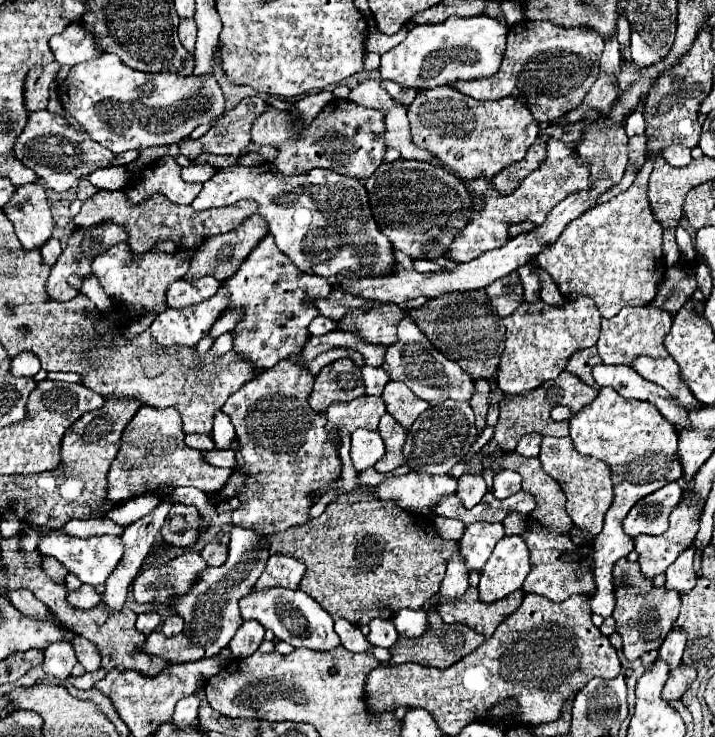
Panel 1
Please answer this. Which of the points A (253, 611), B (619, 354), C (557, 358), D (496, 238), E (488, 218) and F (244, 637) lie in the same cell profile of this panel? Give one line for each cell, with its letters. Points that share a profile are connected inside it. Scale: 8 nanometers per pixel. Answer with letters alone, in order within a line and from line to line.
A
B
C
D E
F

